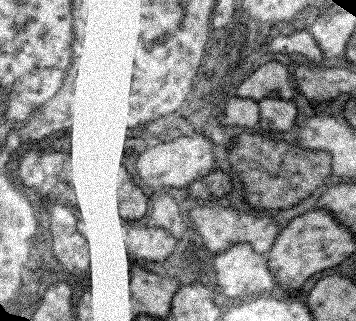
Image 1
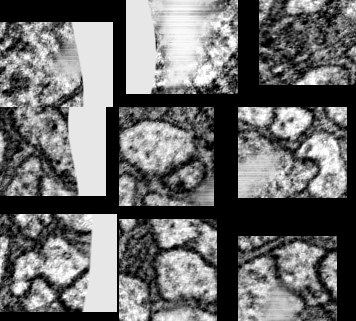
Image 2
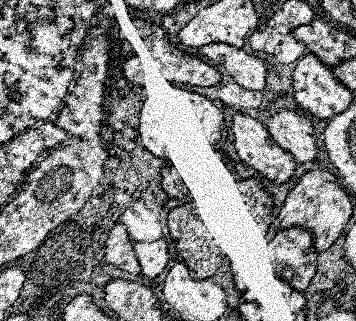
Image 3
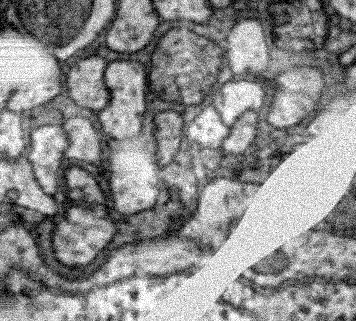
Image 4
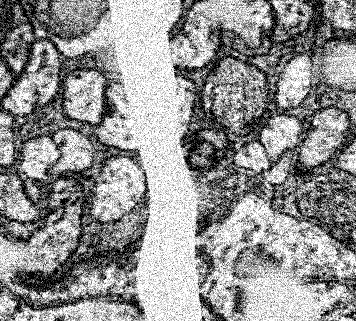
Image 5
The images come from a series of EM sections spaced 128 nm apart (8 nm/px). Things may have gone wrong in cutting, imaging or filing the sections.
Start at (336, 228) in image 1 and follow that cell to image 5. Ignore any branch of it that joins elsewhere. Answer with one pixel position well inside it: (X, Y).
(198, 45)

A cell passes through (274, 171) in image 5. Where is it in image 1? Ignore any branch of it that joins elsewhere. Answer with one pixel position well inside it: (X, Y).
(270, 78)

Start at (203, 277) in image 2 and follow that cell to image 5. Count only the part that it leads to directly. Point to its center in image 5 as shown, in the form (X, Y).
(84, 91)

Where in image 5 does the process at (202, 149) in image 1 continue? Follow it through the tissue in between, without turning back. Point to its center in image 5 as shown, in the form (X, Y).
(122, 188)

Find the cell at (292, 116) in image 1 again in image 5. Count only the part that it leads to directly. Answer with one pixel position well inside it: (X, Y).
(282, 132)

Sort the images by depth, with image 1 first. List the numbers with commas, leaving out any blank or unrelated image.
1, 2, 3, 4, 5

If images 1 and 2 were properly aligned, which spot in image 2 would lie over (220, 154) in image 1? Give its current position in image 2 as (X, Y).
(207, 151)

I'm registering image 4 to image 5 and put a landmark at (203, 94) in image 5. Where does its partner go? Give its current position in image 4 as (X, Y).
(150, 75)

